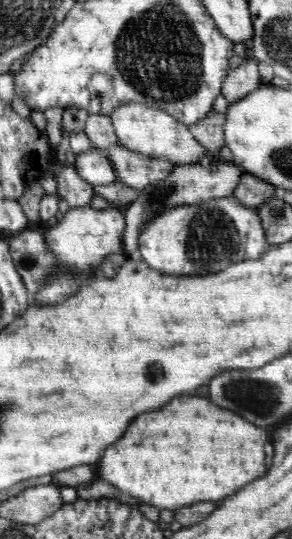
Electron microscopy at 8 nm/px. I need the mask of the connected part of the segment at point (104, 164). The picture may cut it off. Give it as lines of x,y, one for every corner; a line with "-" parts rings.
99,150
76,154
74,166
79,176
90,184
108,186
111,182
118,182
110,160

